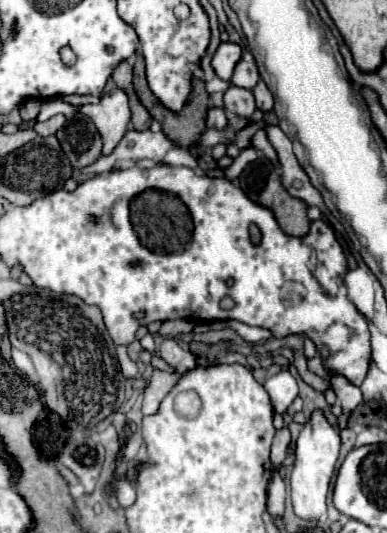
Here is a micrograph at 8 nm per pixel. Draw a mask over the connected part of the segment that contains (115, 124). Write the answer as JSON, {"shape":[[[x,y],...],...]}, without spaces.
{"shape":[[[112,89],[112,101],[108,99],[108,93],[104,94],[98,105],[82,105],[78,109],[91,119],[96,129],[102,135],[104,141],[104,155],[108,155],[116,143],[122,139],[122,135],[128,129],[130,121],[130,109],[128,109],[128,97],[122,89]]]}

